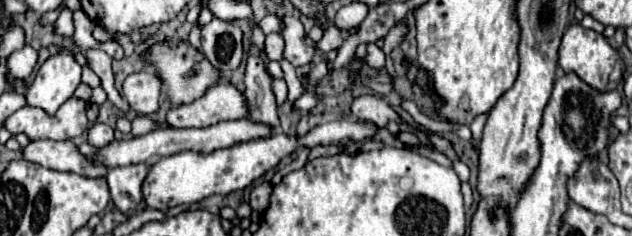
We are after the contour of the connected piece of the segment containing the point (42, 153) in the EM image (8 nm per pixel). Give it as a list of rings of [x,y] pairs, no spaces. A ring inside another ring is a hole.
[[[38,140],[30,142],[24,150],[24,158],[36,162],[44,168],[60,170],[60,172],[76,172],[82,176],[106,176],[104,166],[94,166],[86,156],[82,156],[72,140],[56,142],[56,140]]]

